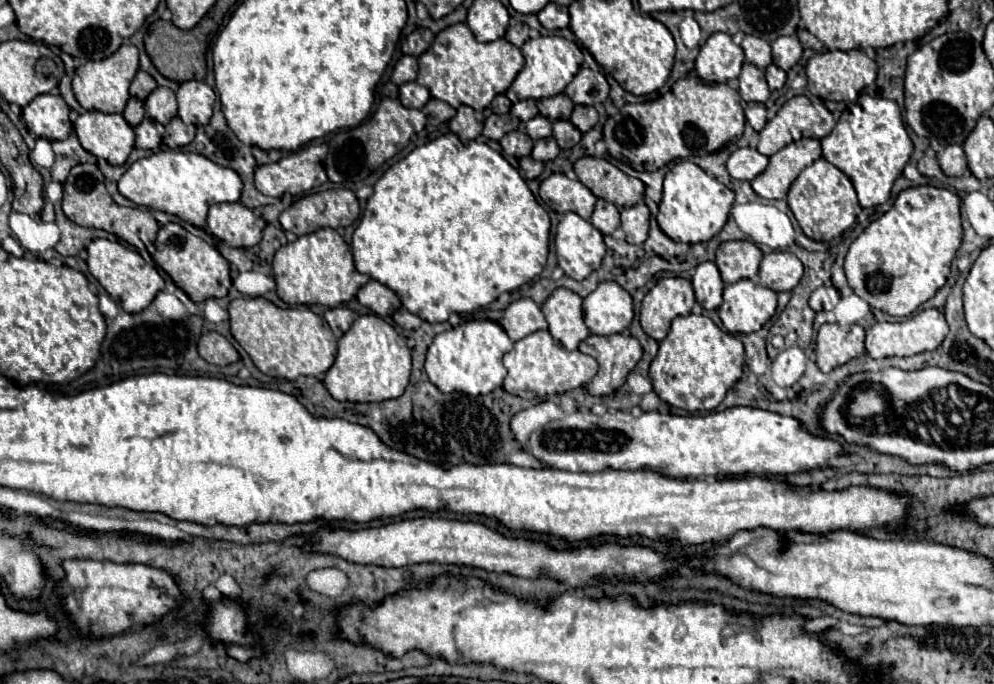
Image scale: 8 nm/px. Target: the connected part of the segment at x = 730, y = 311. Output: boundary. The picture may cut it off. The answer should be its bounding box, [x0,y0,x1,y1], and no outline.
[719,280,777,334]

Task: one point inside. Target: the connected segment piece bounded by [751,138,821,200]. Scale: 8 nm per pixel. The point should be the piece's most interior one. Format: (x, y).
(785, 166)

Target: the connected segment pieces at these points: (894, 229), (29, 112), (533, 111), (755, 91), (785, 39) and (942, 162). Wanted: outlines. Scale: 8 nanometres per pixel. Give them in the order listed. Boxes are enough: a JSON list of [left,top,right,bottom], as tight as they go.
[[845,186,963,316],[23,94,71,140],[511,100,539,122],[739,64,771,102],[771,36,803,70],[937,144,967,176]]

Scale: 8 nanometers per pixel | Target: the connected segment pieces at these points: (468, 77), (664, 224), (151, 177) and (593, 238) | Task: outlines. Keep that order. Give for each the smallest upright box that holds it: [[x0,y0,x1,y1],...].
[[417,24,523,110],[657,160,735,244],[119,150,243,228],[555,212,607,282]]

